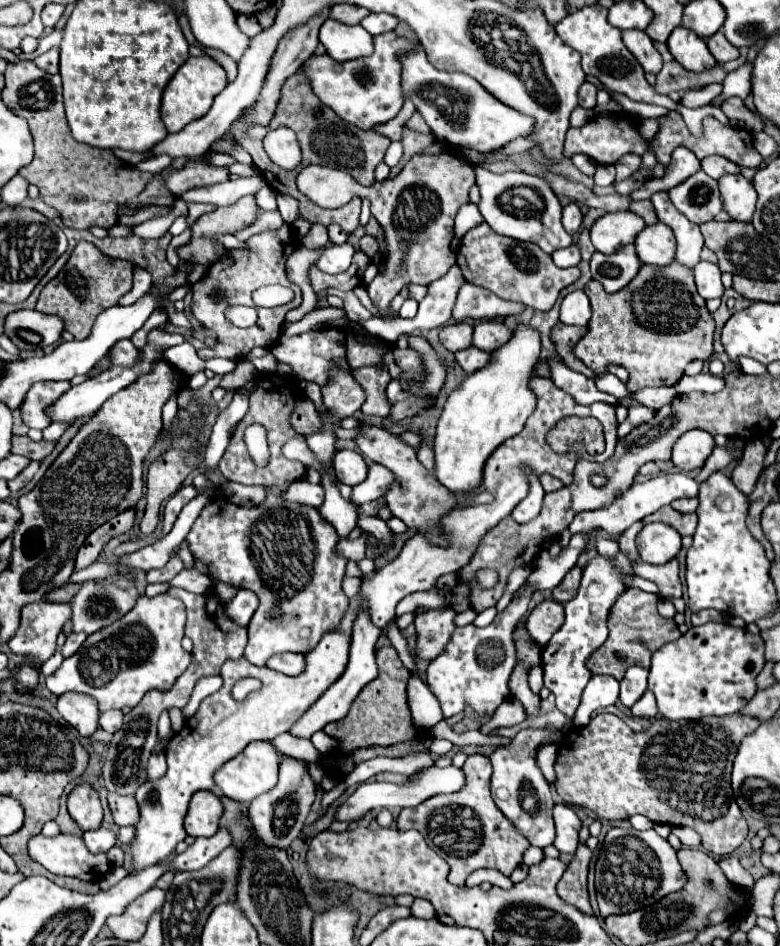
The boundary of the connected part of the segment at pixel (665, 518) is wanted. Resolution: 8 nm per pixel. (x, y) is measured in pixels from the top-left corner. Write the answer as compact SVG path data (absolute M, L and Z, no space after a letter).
M665 506L643 520L643 524L649 524L649 522L665 522L673 526L681 536L693 536L697 526L697 514L681 514L671 506Z

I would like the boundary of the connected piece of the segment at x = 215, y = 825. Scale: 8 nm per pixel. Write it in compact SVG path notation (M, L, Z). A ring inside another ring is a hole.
M195 792L191 802L189 802L189 810L185 816L185 830L189 836L213 836L219 830L219 818L223 814L223 806L221 800L215 792Z

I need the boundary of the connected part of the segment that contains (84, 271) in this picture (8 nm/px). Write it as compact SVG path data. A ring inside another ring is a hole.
M79 242L61 272L53 280L49 280L41 290L37 310L63 318L65 330L71 332L77 340L83 340L91 334L95 318L103 310L119 304L119 300L131 290L133 266L135 264L129 260L111 258L103 254L91 242Z

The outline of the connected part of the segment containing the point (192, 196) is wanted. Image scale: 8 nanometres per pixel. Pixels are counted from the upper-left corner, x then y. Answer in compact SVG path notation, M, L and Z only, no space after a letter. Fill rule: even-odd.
M253 174L247 178L239 178L239 180L227 180L223 184L213 184L213 186L205 186L205 188L193 188L189 192L183 194L183 198L187 202L211 202L217 206L227 206L237 202L241 196L247 194L255 194L257 190L261 190L267 182L263 180L261 174Z

